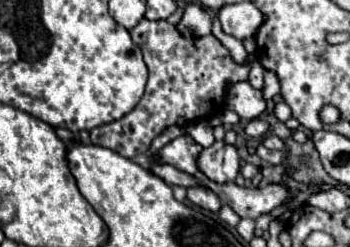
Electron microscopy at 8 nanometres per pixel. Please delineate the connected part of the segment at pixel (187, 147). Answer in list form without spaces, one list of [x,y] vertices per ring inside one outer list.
[[[190,135],[178,137],[174,141],[170,141],[162,151],[158,151],[158,159],[162,163],[170,163],[176,169],[194,175],[198,171],[196,159],[202,151],[202,145],[198,145]]]

